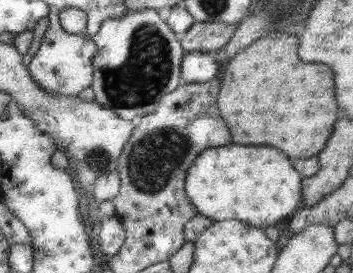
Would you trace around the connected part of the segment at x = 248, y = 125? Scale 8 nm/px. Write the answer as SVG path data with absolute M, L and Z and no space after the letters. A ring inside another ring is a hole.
M268 31L236 56L238 62L234 58L234 68L226 66L222 74L222 94L218 96L218 106L222 106L222 118L230 122L230 134L234 134L234 144L270 146L272 142L274 148L290 154L290 158L310 158L322 150L336 120L332 72L328 66L322 66L322 76L318 76L320 70L316 64L304 64L296 58L296 46L296 36ZM244 70L248 78L252 78L252 70L256 70L258 82L238 82L238 78L244 78ZM226 92L230 92L230 96L226 96ZM226 108L232 112L228 112Z

